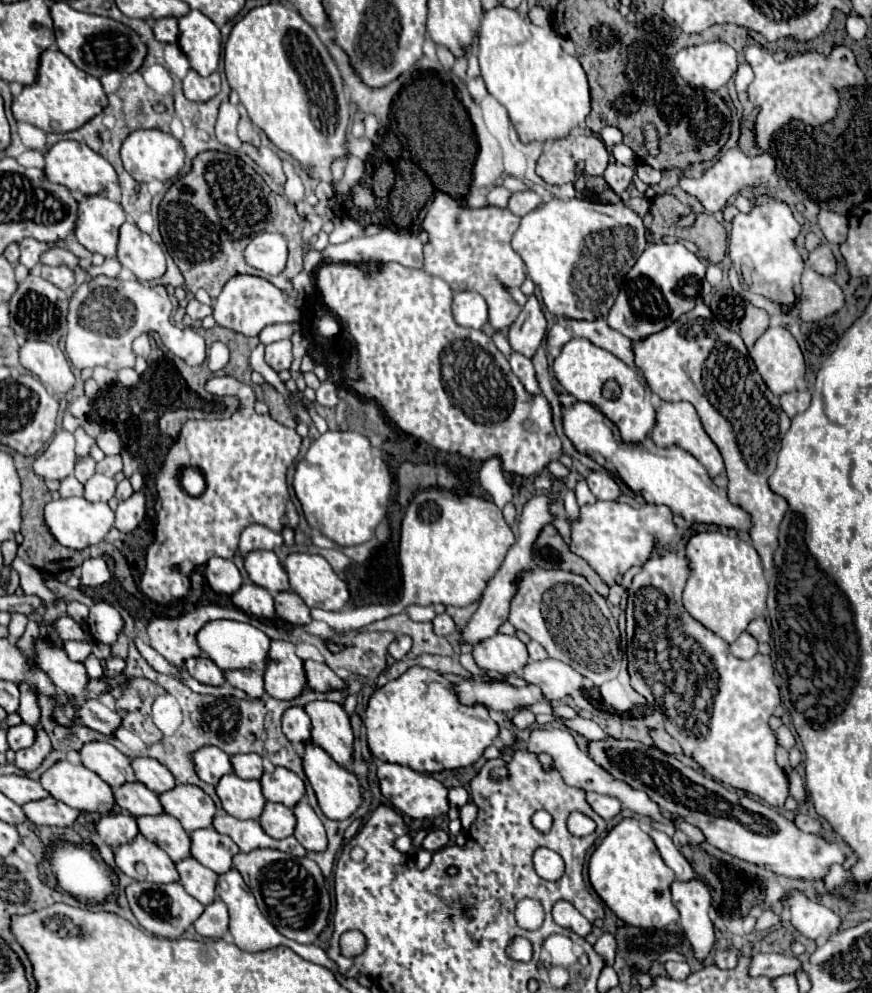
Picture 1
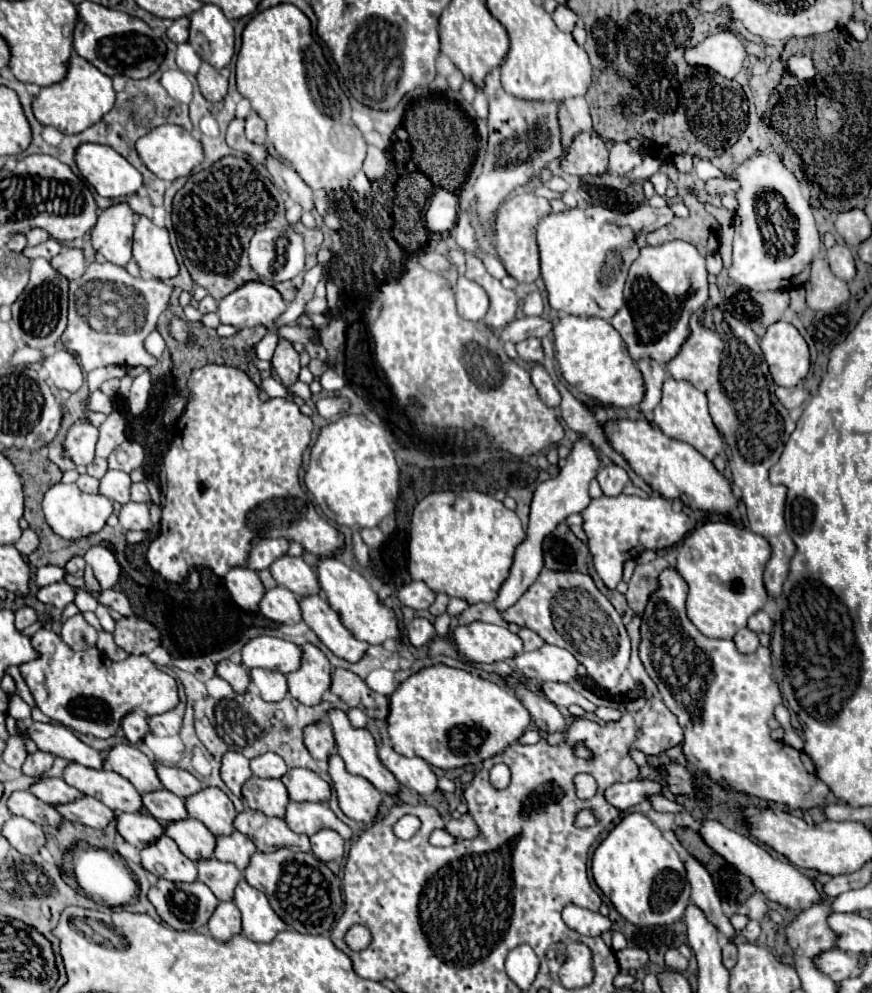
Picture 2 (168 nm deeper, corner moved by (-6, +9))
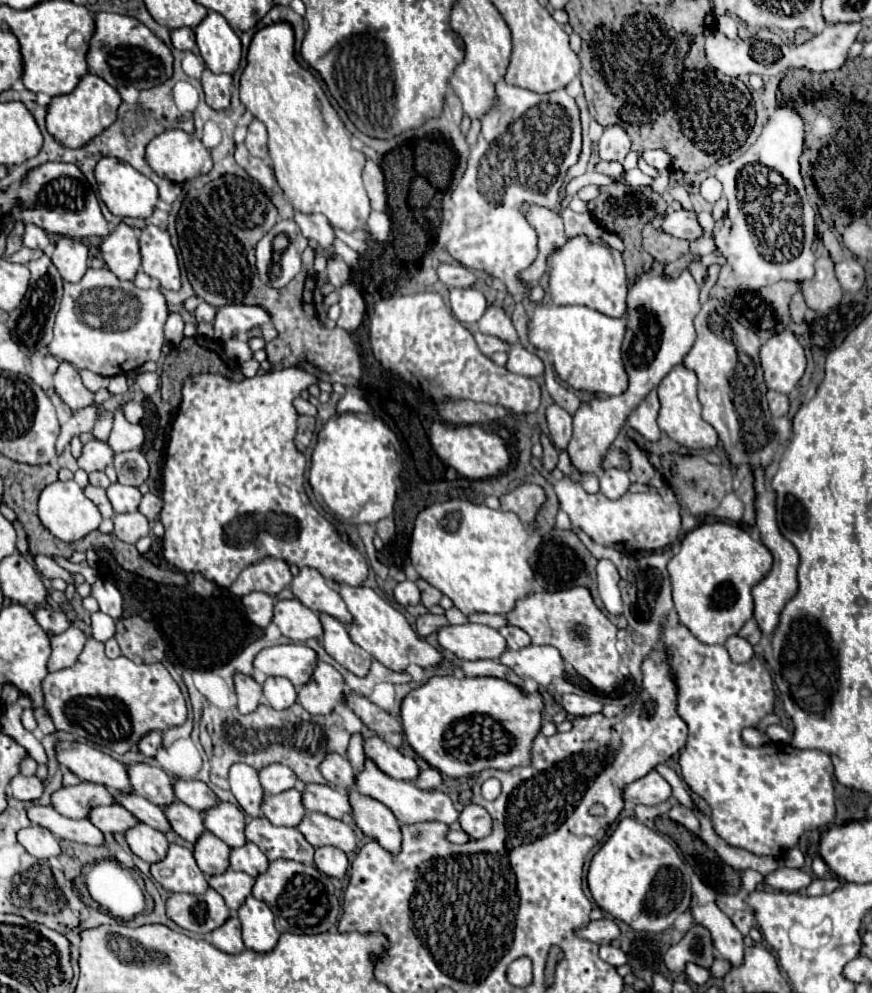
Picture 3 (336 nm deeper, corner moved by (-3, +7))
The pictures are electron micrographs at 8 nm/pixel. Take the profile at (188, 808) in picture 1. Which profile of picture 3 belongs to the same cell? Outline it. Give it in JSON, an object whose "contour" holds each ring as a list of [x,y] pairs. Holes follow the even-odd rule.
{"contour":[[[219,801],[217,805],[205,809],[203,811],[203,825],[207,831],[217,835],[221,841],[225,841],[229,847],[239,847],[239,845],[247,843],[245,833],[243,833],[245,815],[233,803]]]}

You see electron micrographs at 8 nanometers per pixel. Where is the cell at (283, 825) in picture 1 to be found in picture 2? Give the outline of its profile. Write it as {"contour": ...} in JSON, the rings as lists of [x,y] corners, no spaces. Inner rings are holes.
{"contour":[[[288,803],[286,811],[286,823],[294,833],[304,833],[304,835],[314,835],[320,829],[334,829],[336,833],[342,835],[342,839],[352,839],[354,833],[352,829],[342,823],[328,805],[322,803]]]}

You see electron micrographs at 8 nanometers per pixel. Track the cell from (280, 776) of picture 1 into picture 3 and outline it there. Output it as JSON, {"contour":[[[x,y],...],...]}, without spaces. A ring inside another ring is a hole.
{"contour":[[[305,783],[299,789],[307,811],[319,811],[335,819],[351,815],[349,797],[345,791],[337,791],[329,785],[319,785],[319,783]]]}

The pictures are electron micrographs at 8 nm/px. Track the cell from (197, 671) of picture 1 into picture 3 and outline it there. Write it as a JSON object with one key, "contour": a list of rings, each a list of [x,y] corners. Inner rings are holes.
{"contour":[[[235,673],[233,683],[235,683],[235,693],[237,693],[237,709],[241,713],[255,711],[261,699],[261,685],[243,673]]]}

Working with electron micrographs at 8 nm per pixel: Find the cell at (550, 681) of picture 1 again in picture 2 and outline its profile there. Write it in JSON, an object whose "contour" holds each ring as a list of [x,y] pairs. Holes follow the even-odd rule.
{"contour":[[[544,643],[540,649],[530,653],[518,653],[514,657],[516,669],[526,677],[544,683],[544,681],[560,681],[568,683],[576,677],[576,659],[570,651],[564,651],[556,645]]]}

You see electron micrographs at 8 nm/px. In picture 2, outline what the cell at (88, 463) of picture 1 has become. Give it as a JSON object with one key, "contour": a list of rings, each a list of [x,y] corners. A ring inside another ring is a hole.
{"contour":[[[96,457],[96,459],[94,459],[90,465],[88,465],[88,475],[96,477],[96,479],[102,479],[106,471],[108,471],[108,463],[106,463],[106,459]]]}

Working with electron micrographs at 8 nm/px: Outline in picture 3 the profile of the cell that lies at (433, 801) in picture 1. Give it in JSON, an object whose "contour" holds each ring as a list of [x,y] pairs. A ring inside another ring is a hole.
{"contour":[[[381,737],[365,739],[365,755],[373,759],[373,763],[393,779],[399,781],[415,781],[419,777],[419,765],[411,755],[401,753],[397,747],[387,745]]]}

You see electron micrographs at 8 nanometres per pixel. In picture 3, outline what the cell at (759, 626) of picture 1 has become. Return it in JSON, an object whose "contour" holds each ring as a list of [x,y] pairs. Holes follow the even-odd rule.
{"contour":[[[751,619],[751,621],[747,621],[743,627],[741,627],[741,631],[739,631],[739,635],[743,637],[743,639],[747,639],[751,645],[757,645],[759,641],[761,641],[761,629],[759,629],[759,625],[757,625],[757,621],[755,619]]]}

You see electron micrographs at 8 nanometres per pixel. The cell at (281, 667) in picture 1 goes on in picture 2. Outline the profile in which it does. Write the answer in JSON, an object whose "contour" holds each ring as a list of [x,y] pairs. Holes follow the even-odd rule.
{"contour":[[[302,645],[304,663],[300,671],[286,675],[288,691],[294,699],[304,705],[318,705],[324,699],[324,693],[330,689],[334,667],[326,655],[314,645]]]}

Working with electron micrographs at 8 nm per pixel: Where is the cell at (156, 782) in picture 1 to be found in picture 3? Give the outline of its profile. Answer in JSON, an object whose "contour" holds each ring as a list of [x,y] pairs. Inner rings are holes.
{"contour":[[[175,779],[173,783],[173,791],[175,791],[175,797],[179,801],[183,801],[185,805],[193,807],[195,811],[205,811],[207,807],[215,805],[219,799],[217,795],[201,781],[181,781],[181,779]]]}

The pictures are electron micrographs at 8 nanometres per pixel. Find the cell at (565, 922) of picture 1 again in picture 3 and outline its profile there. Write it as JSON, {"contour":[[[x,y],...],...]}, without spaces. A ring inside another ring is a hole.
{"contour":[[[599,919],[599,921],[591,921],[589,925],[577,929],[577,935],[585,937],[587,941],[593,941],[597,945],[603,945],[603,943],[611,943],[613,939],[619,937],[619,927],[611,919]]]}

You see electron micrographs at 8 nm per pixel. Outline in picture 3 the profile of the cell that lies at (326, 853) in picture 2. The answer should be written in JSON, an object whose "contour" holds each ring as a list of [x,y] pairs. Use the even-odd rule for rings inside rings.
{"contour":[[[323,845],[323,847],[315,849],[315,865],[321,873],[325,873],[329,877],[343,879],[349,861],[347,861],[347,855],[341,853],[341,849],[331,847],[331,845]]]}

